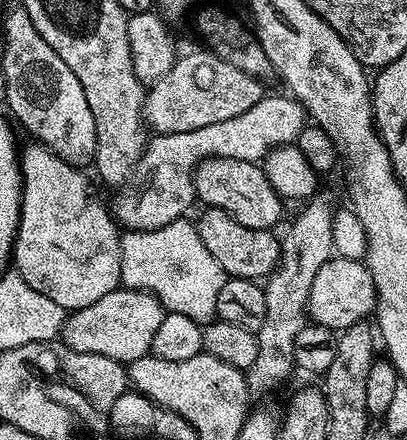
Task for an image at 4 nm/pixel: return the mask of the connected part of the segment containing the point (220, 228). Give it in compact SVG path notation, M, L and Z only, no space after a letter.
M210 207L201 212L200 219L195 220L196 232L202 237L206 249L214 253L214 261L222 265L225 276L264 281L279 266L280 239L274 235L275 232L270 229L250 229L234 221L234 217L217 207Z

